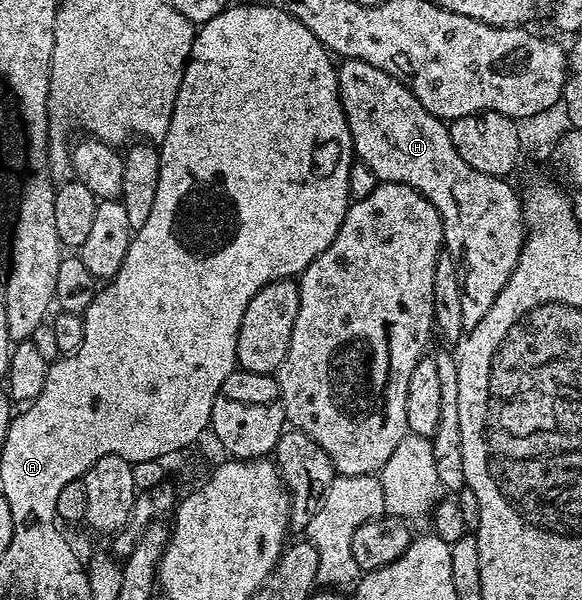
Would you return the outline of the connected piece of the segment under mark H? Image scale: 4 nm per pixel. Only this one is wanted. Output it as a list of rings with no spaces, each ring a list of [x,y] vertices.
[[[345,59],[339,64],[336,77],[342,109],[346,113],[346,121],[350,125],[352,150],[355,158],[364,163],[375,173],[382,183],[405,183],[415,191],[421,191],[425,197],[438,209],[440,220],[444,222],[445,236],[457,235],[460,238],[460,255],[464,258],[460,288],[462,289],[462,325],[465,332],[472,331],[486,313],[490,313],[490,305],[502,293],[506,281],[510,281],[510,273],[518,265],[518,257],[524,248],[526,224],[521,196],[516,196],[514,188],[508,184],[507,178],[490,173],[478,173],[462,157],[458,157],[458,149],[454,149],[454,141],[450,141],[448,123],[434,117],[390,73],[382,73],[374,65],[361,59]]]

